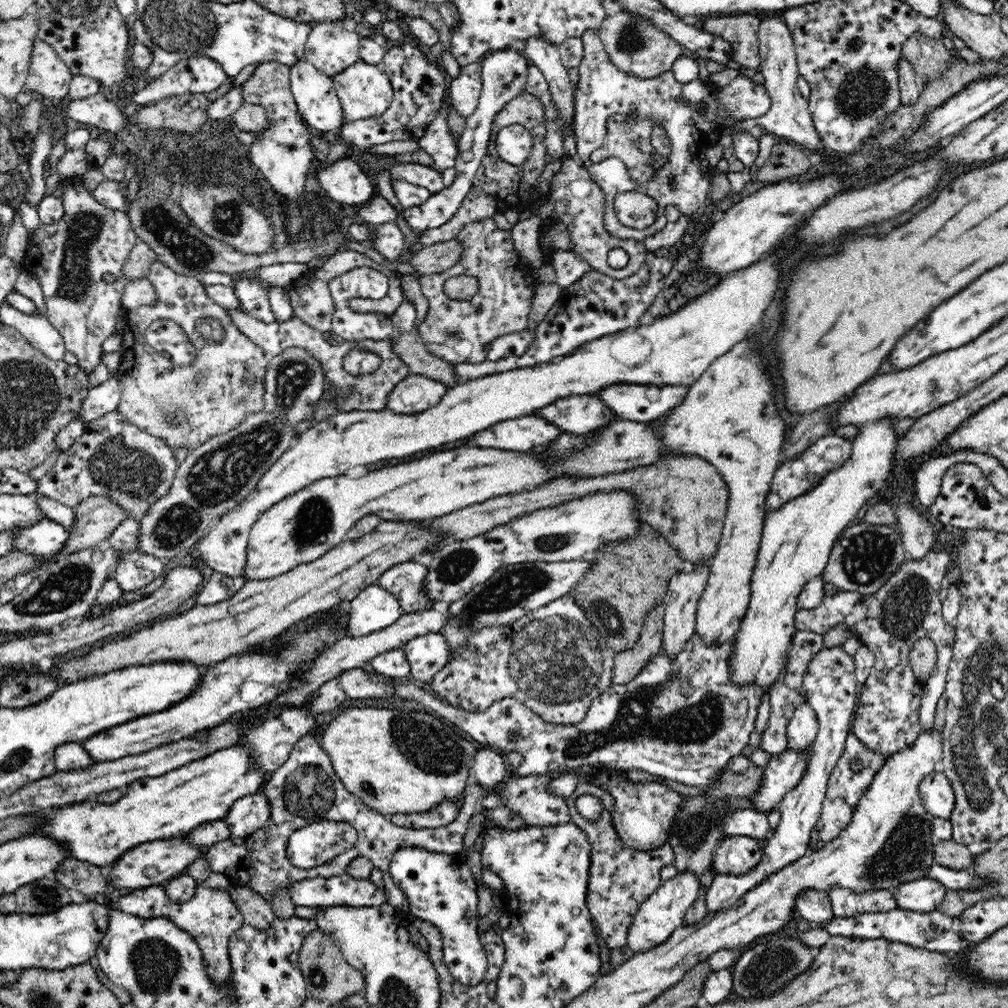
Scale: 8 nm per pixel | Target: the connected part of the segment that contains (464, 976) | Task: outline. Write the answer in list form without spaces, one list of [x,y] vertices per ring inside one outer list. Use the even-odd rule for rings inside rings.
[[[407,847],[399,849],[389,864],[388,874],[410,902],[410,917],[430,922],[442,935],[443,962],[453,978],[462,984],[476,986],[485,979],[488,959],[478,935],[478,889],[465,859],[459,856],[428,852]]]

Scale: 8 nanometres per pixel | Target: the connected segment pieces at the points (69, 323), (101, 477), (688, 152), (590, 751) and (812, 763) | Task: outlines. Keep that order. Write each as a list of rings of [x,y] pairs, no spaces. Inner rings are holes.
[[[77,177],[62,178],[57,191],[64,207],[64,216],[56,224],[41,224],[32,232],[28,252],[22,262],[23,270],[38,277],[44,294],[45,316],[63,337],[66,350],[76,355],[77,365],[90,373],[101,364],[103,343],[116,334],[119,310],[123,309],[122,295],[128,280],[123,275],[123,266],[139,238],[132,228],[125,211],[112,210],[96,202]]]
[[[117,410],[92,422],[68,450],[55,455],[51,469],[38,482],[35,492],[75,507],[91,496],[113,500],[128,517],[140,521],[156,500],[168,494],[178,463],[164,441],[134,427]]]
[[[590,29],[586,30],[584,34],[581,36],[583,42],[583,51],[584,58],[582,58],[582,62],[579,69],[579,80],[575,85],[576,95],[574,102],[574,118],[573,118],[573,132],[575,133],[576,142],[577,142],[577,155],[579,156],[578,161],[585,167],[585,169],[591,174],[591,177],[600,185],[600,188],[605,192],[605,209],[604,209],[604,228],[616,238],[627,238],[628,240],[638,240],[643,241],[648,236],[652,236],[652,234],[656,234],[660,232],[668,223],[666,221],[666,206],[670,206],[670,204],[674,204],[676,208],[681,212],[682,215],[689,215],[693,212],[696,212],[700,206],[704,206],[709,201],[708,192],[710,192],[711,187],[711,176],[713,175],[715,169],[710,165],[708,158],[706,158],[706,152],[708,152],[708,148],[712,148],[712,146],[716,146],[718,139],[720,138],[720,131],[723,129],[722,126],[718,126],[722,120],[726,120],[726,118],[731,118],[732,120],[748,120],[748,118],[758,118],[764,116],[768,109],[770,108],[772,99],[770,99],[770,95],[768,95],[768,91],[763,87],[763,84],[756,84],[752,81],[751,78],[746,77],[744,75],[738,76],[738,78],[734,78],[730,84],[726,86],[718,86],[712,82],[702,81],[702,79],[696,79],[692,82],[681,83],[676,80],[674,73],[672,71],[664,72],[664,74],[660,74],[660,76],[656,76],[654,78],[648,79],[639,79],[632,74],[625,73],[621,71],[610,61],[607,52],[605,51],[603,42],[600,40],[598,35],[598,29]],[[700,103],[706,104],[706,108],[703,113],[700,111],[696,111],[690,107],[690,104]],[[628,191],[636,191],[642,194],[646,194],[648,196],[654,197],[656,203],[658,203],[658,216],[656,216],[656,220],[654,220],[654,224],[652,226],[648,226],[648,228],[644,228],[644,230],[636,230],[635,228],[628,228],[624,226],[617,217],[614,208],[614,199],[617,194],[621,192]]]
[[[694,632],[692,638],[684,644],[684,650],[676,654],[676,658],[670,658],[660,648],[660,652],[648,660],[636,678],[623,685],[612,684],[591,702],[586,716],[573,726],[544,722],[514,698],[498,700],[484,712],[473,713],[445,703],[427,686],[412,681],[409,677],[397,681],[393,679],[393,695],[402,700],[420,702],[429,712],[436,712],[449,724],[459,726],[482,746],[504,750],[506,754],[520,752],[523,762],[515,770],[517,778],[518,775],[542,775],[548,772],[564,774],[566,770],[576,770],[576,767],[586,765],[606,765],[623,772],[631,768],[638,769],[689,787],[708,787],[719,778],[721,771],[727,769],[728,760],[740,755],[744,747],[748,746],[748,738],[755,730],[758,707],[764,699],[763,690],[755,682],[739,686],[731,681],[729,662],[734,645],[735,639],[720,646],[707,644]]]
[[[840,646],[824,647],[816,652],[809,662],[807,673],[803,678],[806,702],[816,711],[818,719],[818,732],[813,745],[809,748],[810,756],[806,762],[805,774],[802,781],[791,791],[777,806],[782,818],[772,836],[763,842],[763,852],[760,862],[755,869],[750,869],[744,874],[717,874],[714,882],[706,890],[707,910],[720,912],[736,904],[748,890],[756,888],[776,870],[800,860],[810,853],[810,833],[815,824],[820,820],[824,800],[827,798],[828,782],[836,761],[840,758],[846,737],[852,732],[850,722],[857,705],[860,684],[855,676],[855,662],[853,656],[846,654]]]

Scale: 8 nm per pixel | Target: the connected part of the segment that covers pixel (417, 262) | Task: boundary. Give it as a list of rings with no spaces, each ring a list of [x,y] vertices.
[[[457,239],[437,242],[412,253],[408,262],[422,275],[438,274],[456,265],[462,251],[463,246]]]

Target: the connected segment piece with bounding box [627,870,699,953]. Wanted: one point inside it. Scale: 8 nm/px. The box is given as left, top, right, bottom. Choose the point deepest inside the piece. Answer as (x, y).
(660, 914)

